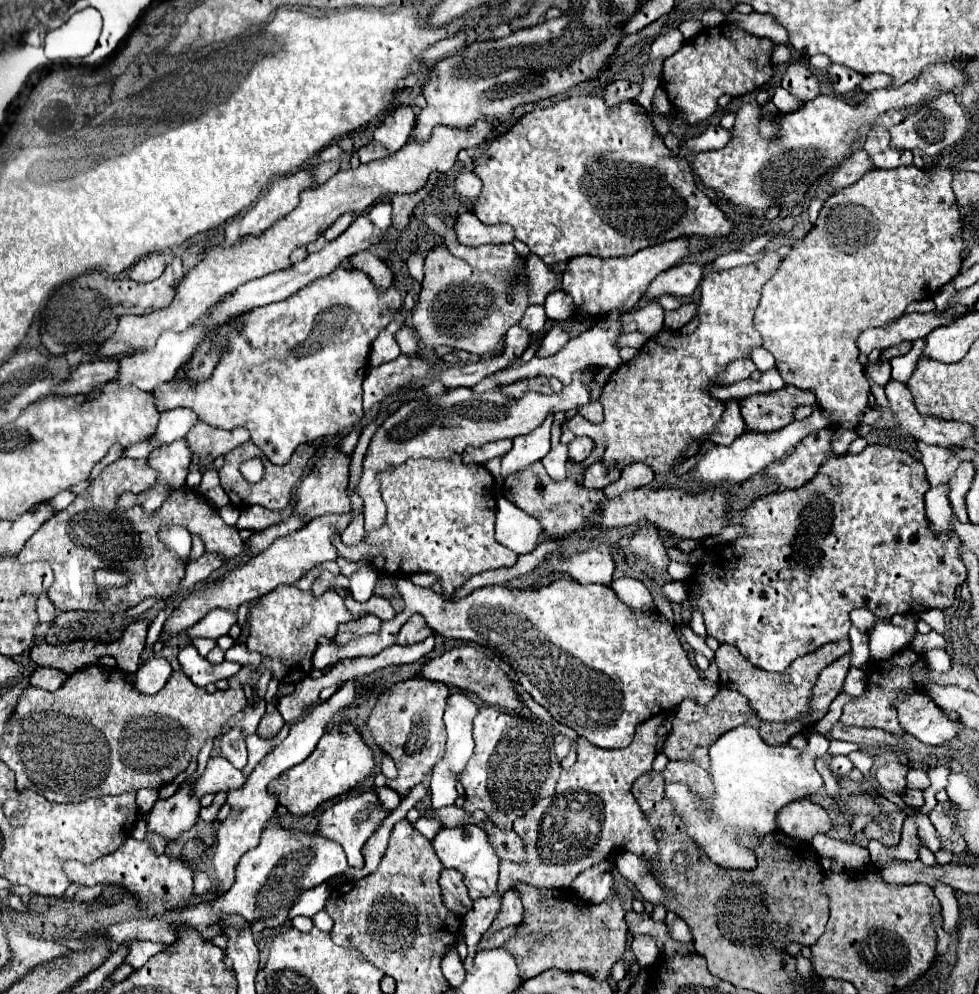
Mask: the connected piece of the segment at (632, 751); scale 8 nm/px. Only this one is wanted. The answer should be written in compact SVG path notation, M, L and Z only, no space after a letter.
M652 716L650 720L642 722L636 728L634 742L618 750L604 750L580 738L576 744L578 758L572 770L562 770L556 794L552 798L540 800L530 812L514 820L514 832L524 840L528 858L524 864L502 862L498 892L490 898L476 900L472 910L462 918L462 932L468 944L468 956L464 960L466 972L470 972L472 968L472 960L478 952L478 942L482 934L490 928L492 920L500 910L502 894L518 880L536 888L566 890L580 872L602 862L612 850L630 850L638 856L648 856L652 864L656 862L658 846L654 830L644 818L630 788L638 776L652 770L652 760L658 754L656 732L662 722L662 716Z

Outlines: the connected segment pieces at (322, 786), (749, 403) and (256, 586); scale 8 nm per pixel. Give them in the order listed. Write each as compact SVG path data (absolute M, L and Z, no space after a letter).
M340 722L320 738L316 750L302 764L290 768L288 772L272 780L268 784L268 792L274 792L278 804L288 808L288 812L292 812L294 816L304 816L310 814L318 804L332 800L354 788L360 780L372 774L372 768L374 768L372 750L364 744L364 740L360 738L360 734L354 730L352 724Z
M784 386L770 394L754 394L738 402L742 418L752 432L774 432L792 422L792 412L800 404L818 406L814 392Z
M352 512L344 514L344 516L320 516L310 520L304 528L276 538L260 556L250 558L248 562L236 566L232 572L228 572L224 578L214 580L206 586L202 586L200 590L194 590L190 596L186 596L180 606L168 616L168 620L164 622L164 630L160 634L160 642L166 644L172 636L188 630L192 624L196 624L196 620L202 620L212 608L224 608L228 612L236 612L238 606L242 602L250 602L254 598L260 598L268 592L272 592L276 586L286 584L292 586L296 584L308 570L312 570L314 566L328 562L328 560L336 560L338 552L334 546L334 532L342 534L346 530L346 526L352 522Z

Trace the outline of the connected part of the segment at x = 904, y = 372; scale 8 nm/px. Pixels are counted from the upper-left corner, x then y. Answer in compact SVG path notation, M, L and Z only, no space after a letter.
M914 340L912 342L912 348L908 354L904 356L898 356L898 358L892 358L890 360L890 366L892 366L892 378L898 380L898 382L908 382L908 378L912 376L914 372L914 366L918 362L918 358L922 356L922 350L924 350L924 340Z

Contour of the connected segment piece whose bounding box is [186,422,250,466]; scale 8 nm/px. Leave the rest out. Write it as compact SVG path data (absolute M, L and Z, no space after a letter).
M198 422L186 436L190 450L200 458L200 464L212 464L218 454L228 454L232 448L250 440L246 428L220 430L206 422Z

